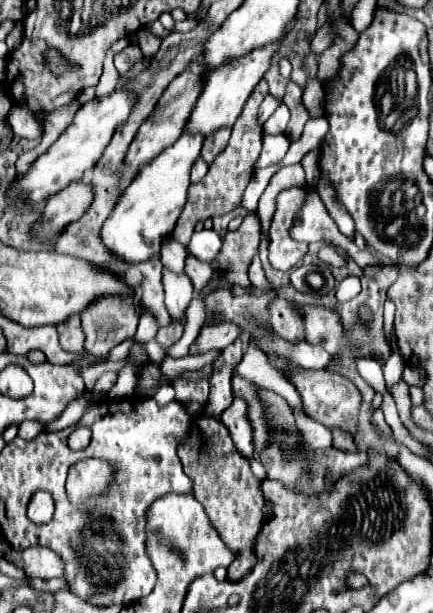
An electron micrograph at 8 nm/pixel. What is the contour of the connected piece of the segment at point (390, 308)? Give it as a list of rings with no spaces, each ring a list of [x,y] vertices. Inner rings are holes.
[[[386,300],[386,304],[384,304],[384,330],[386,330],[388,340],[390,340],[390,332],[394,328],[392,324],[394,324],[394,302]]]

